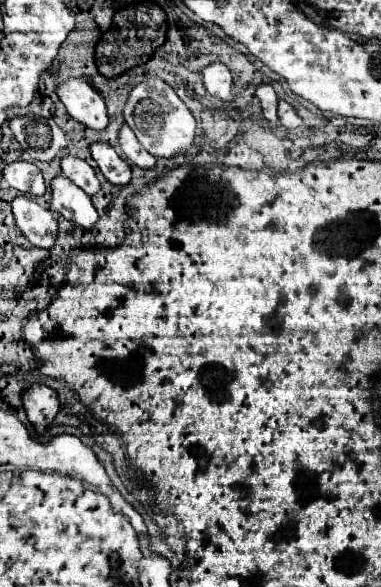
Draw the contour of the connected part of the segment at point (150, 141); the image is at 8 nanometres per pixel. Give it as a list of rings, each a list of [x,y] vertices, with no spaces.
[[[149,77],[141,81],[129,95],[125,105],[125,123],[133,129],[139,143],[155,157],[173,159],[181,151],[187,151],[195,141],[197,121],[187,109],[187,105],[177,97],[177,93],[161,79]]]

